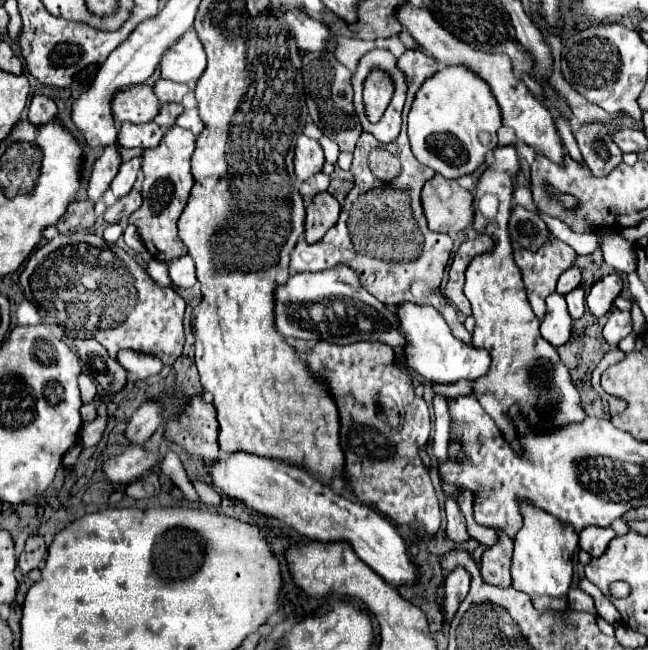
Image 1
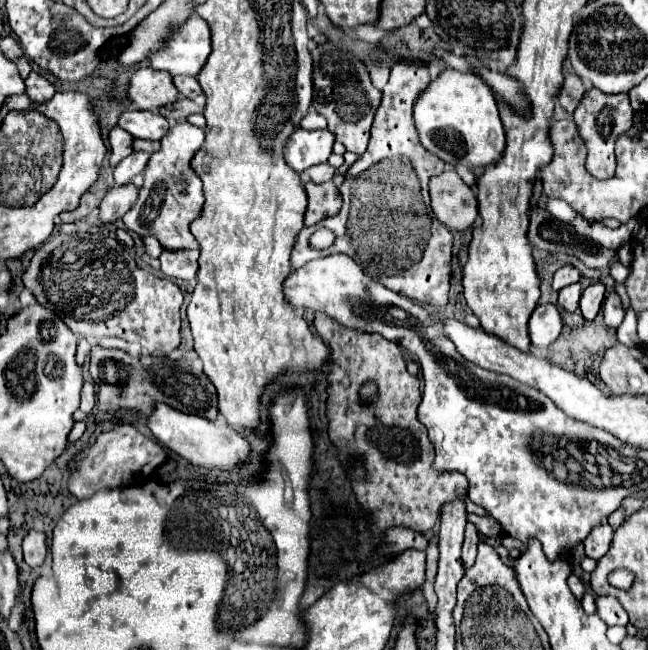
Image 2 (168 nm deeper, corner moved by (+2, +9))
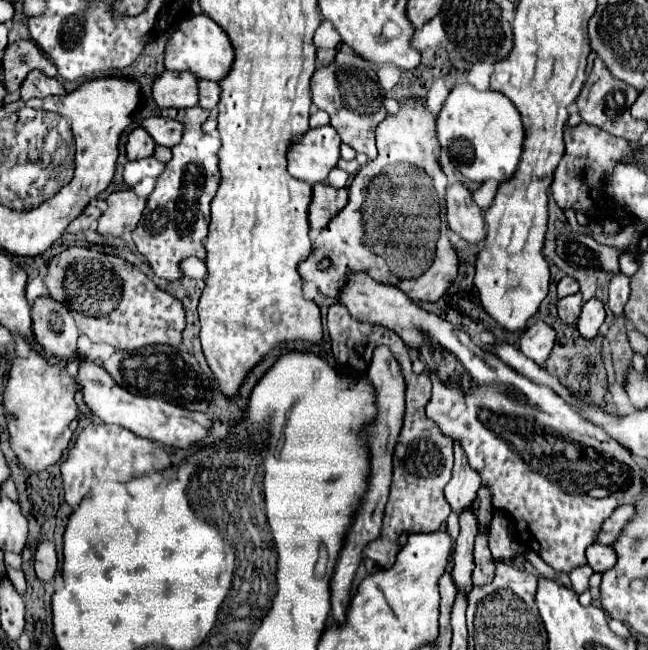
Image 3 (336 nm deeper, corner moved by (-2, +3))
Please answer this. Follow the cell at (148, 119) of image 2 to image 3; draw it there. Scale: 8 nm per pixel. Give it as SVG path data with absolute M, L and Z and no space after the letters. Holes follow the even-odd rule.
M148 116L140 122L140 126L144 130L148 130L148 134L154 138L156 144L160 146L176 146L182 138L182 124L178 120L170 120L164 116Z

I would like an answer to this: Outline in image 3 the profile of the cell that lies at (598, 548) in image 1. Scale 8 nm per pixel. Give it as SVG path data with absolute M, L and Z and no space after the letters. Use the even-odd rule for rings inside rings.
M598 542L586 550L586 558L588 558L588 566L594 572L606 572L616 564L614 548L606 544L598 544Z

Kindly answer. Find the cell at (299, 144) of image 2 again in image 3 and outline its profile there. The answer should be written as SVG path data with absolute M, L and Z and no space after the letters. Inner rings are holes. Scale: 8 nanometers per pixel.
M332 126L308 130L288 146L288 172L310 186L326 182L340 158L340 136Z

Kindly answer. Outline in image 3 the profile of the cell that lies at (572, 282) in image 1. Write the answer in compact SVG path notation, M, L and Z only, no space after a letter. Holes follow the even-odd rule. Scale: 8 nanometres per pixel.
M564 276L564 278L558 282L558 298L576 294L578 290L580 290L580 284L578 284L572 276Z

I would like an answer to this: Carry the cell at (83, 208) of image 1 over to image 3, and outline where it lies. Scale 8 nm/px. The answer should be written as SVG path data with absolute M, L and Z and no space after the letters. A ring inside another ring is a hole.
M134 190L114 192L106 198L108 208L98 220L98 232L104 236L122 236L136 228L146 198L138 196Z

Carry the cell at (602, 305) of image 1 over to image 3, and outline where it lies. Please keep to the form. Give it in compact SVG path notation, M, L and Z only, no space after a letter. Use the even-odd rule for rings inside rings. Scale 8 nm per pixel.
M590 298L582 306L582 314L578 320L578 330L584 338L594 338L604 322L604 304L598 298Z

